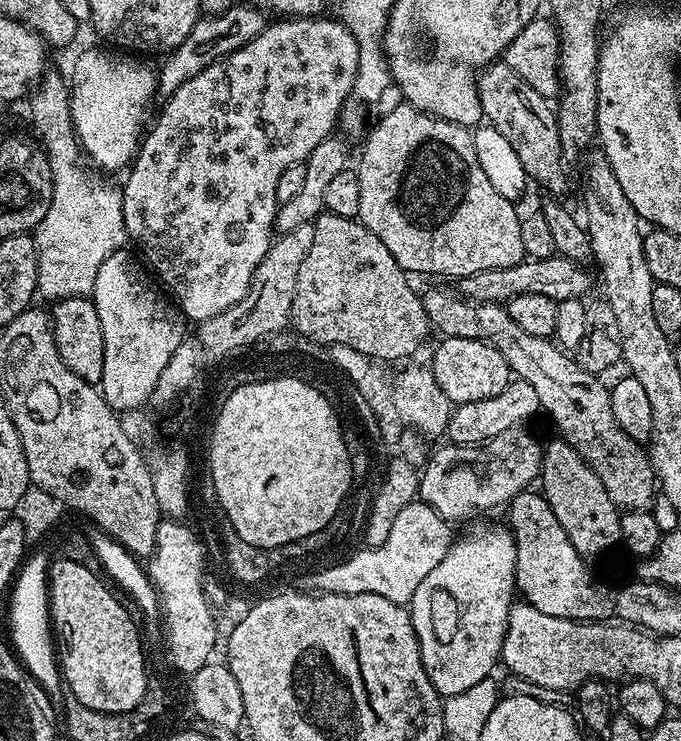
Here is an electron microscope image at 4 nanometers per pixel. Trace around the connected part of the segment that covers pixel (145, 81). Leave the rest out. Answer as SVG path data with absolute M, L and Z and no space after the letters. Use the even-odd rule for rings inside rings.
M92 48L84 52L72 64L70 75L70 99L68 109L72 112L72 131L75 133L79 147L100 168L120 168L131 165L137 151L138 141L142 136L140 123L144 120L144 111L148 108L148 99L157 91L158 76L143 64L143 59L121 54L116 50L99 52Z

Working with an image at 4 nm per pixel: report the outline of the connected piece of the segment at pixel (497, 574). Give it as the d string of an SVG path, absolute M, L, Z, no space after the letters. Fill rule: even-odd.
M473 523L465 536L457 535L449 546L442 562L423 578L422 584L410 601L410 617L416 642L420 647L420 665L433 692L447 698L470 690L474 682L489 679L491 670L498 664L500 641L508 624L508 611L517 591L515 582L515 538L507 527L495 528L492 524Z

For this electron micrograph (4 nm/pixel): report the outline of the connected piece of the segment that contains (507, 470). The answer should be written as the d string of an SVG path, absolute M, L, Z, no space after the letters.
M511 428L510 430L506 430L502 434L498 434L492 440L488 441L486 444L478 444L475 446L465 446L462 444L453 444L449 443L447 445L448 448L440 448L431 453L429 455L426 463L423 465L422 471L419 473L418 476L418 496L421 501L424 501L428 505L430 505L433 510L437 512L441 516L442 519L447 520L449 522L455 522L455 520L468 520L471 521L473 518L471 516L476 516L479 512L488 512L491 508L496 508L499 504L507 505L511 502L519 492L523 492L523 490L527 489L529 485L533 483L539 477L540 474L540 461L542 459L542 443L540 444L540 440L536 436L531 436L530 433L524 432L528 430L520 430Z

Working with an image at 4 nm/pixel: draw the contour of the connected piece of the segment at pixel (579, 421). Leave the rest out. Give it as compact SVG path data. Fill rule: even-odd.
M428 288L419 297L418 303L424 307L424 313L429 325L441 333L441 337L470 338L482 340L491 344L502 354L502 358L508 363L509 373L515 379L526 382L538 394L538 402L543 415L548 415L556 423L559 439L572 447L584 461L591 466L594 474L606 488L606 494L612 499L613 504L620 510L644 510L651 505L654 499L656 478L652 475L652 462L646 451L645 445L639 440L630 438L618 426L614 418L614 410L610 406L611 391L599 384L593 373L582 370L571 355L565 354L551 339L543 340L534 338L532 334L526 334L524 330L518 330L518 326L510 318L507 307L499 304L474 304L470 300L459 295L447 292L444 288Z

